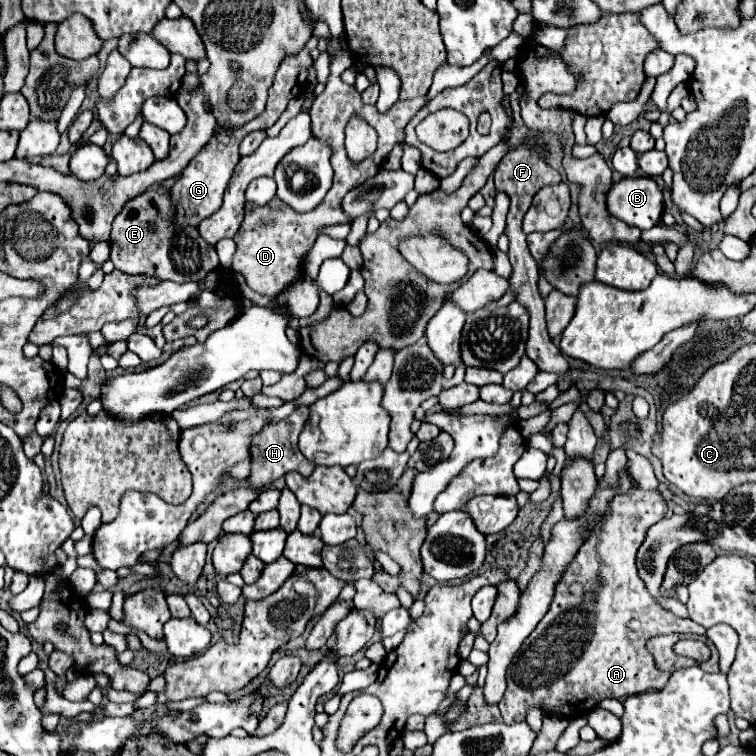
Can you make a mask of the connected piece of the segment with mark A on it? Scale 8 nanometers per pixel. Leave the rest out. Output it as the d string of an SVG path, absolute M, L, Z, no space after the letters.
M629 488L627 494L619 494L611 500L611 506L607 510L607 516L603 516L591 536L583 542L579 548L575 560L569 564L567 572L563 574L561 584L557 584L557 592L553 598L553 604L549 612L543 616L543 620L537 624L537 628L527 636L519 652L515 654L515 660L511 660L507 668L507 690L505 696L499 702L499 710L503 716L503 722L513 724L525 720L527 708L551 708L563 714L565 718L571 716L585 716L589 708L593 708L597 702L605 698L617 698L625 700L627 696L641 694L647 690L659 690L667 684L669 672L659 672L651 652L647 650L647 640L651 636L659 634L705 634L707 630L689 620L679 618L655 604L651 594L647 592L643 580L637 574L635 556L645 540L647 528L651 524L659 522L667 512L667 502L659 496L657 490L641 490L641 488Z

